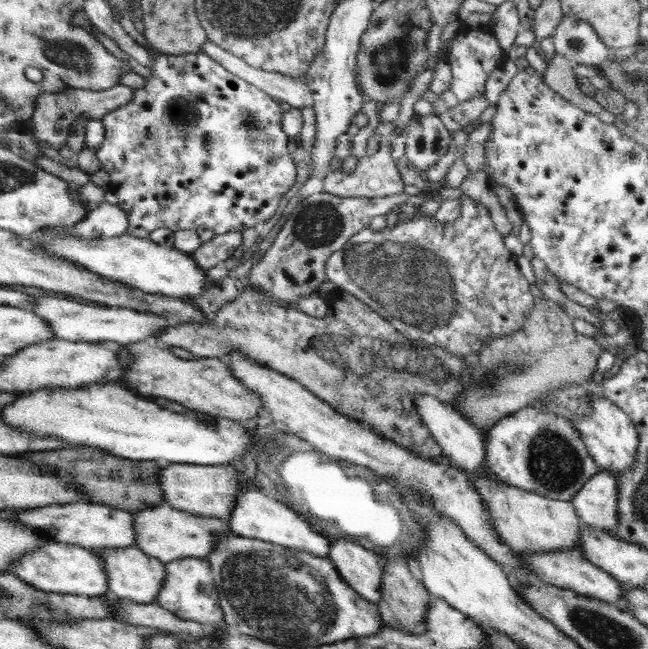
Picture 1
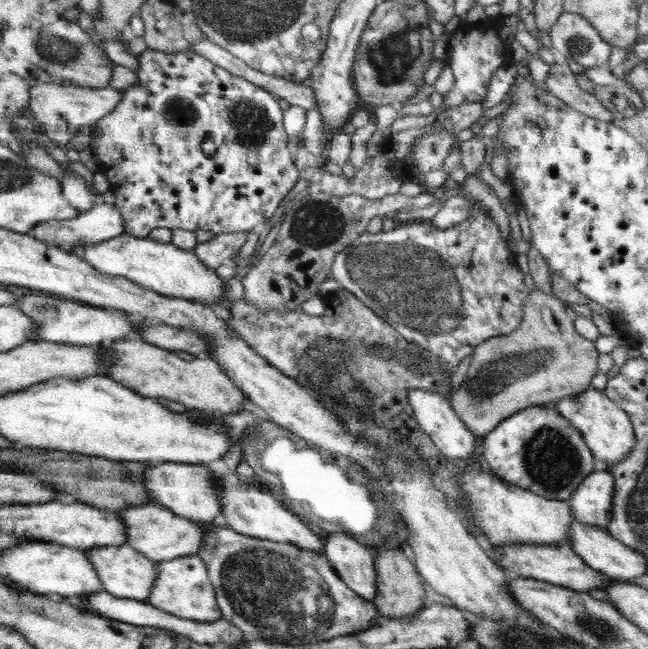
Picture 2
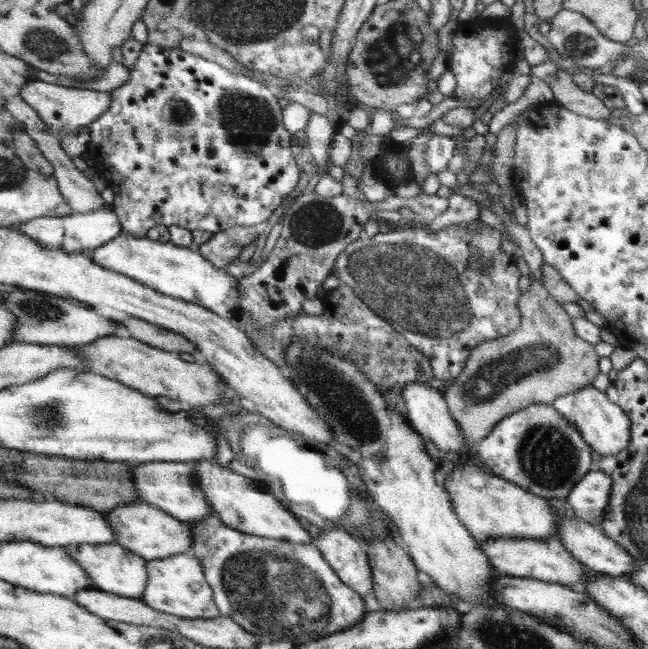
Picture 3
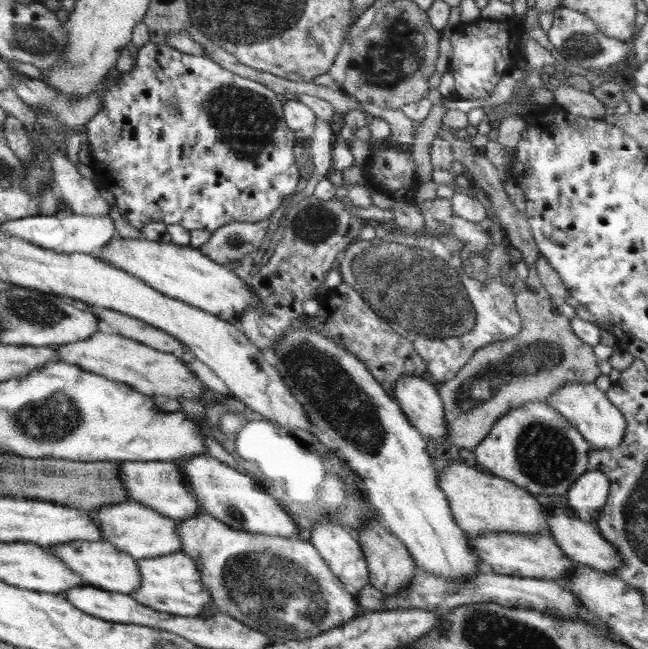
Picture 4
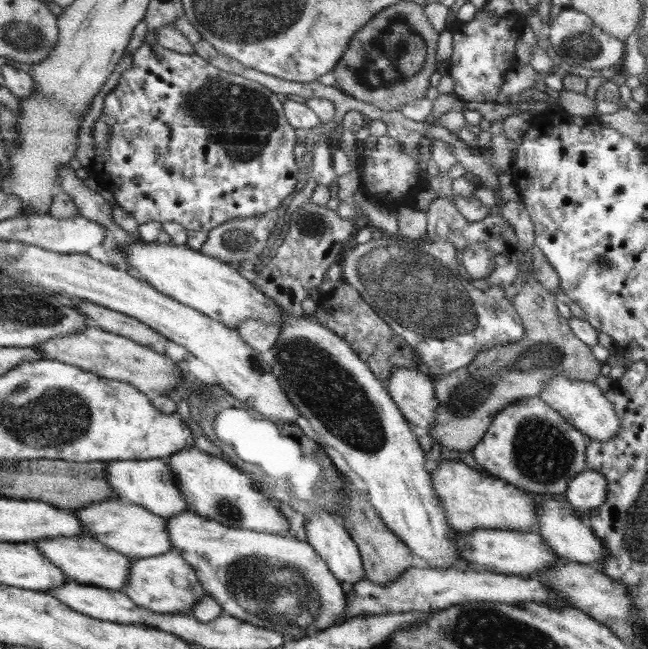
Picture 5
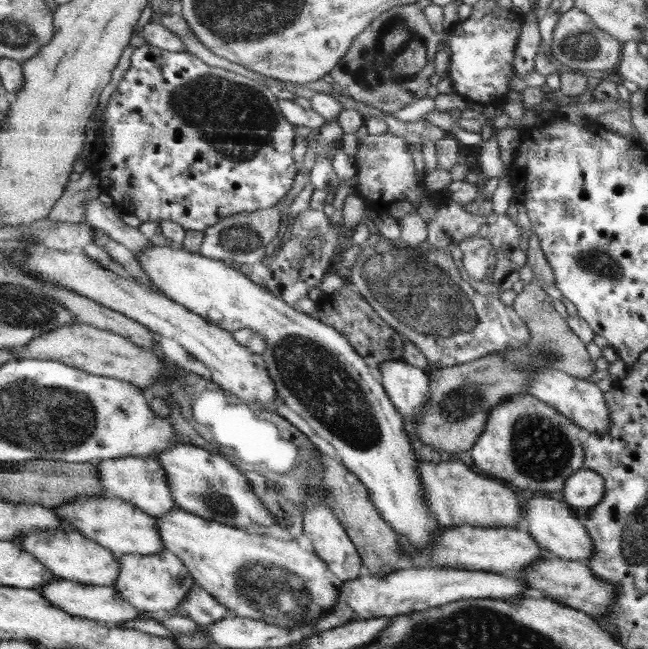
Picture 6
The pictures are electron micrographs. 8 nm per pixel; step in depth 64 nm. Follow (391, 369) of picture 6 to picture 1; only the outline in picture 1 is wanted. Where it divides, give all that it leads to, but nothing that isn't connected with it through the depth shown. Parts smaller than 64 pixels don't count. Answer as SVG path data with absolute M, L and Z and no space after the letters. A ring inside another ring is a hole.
M416 393L414 394L414 404L425 427L441 448L441 459L449 461L454 466L458 465L459 469L466 471L468 475L478 472L485 460L486 432L478 430L455 407L435 399L433 396Z

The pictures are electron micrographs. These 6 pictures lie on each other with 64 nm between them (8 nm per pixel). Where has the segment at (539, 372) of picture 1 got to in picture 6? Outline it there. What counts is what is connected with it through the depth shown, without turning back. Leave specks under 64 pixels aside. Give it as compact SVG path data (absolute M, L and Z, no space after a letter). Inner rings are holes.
M538 282L527 284L518 293L511 308L529 328L530 342L522 348L509 348L491 352L478 360L427 371L430 379L428 400L422 418L413 421L418 438L445 454L471 450L481 435L489 412L503 400L519 394L527 394L529 378L536 371L555 368L567 375L588 379L595 371L586 343L576 336L551 303L552 298Z

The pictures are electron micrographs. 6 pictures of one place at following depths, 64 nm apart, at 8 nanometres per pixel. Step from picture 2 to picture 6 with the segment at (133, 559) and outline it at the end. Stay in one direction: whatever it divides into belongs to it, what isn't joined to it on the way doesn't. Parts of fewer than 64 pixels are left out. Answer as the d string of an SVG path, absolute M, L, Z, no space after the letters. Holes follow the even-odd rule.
M34 531L21 539L14 539L14 545L29 550L42 564L48 565L50 573L59 579L76 581L89 585L114 586L120 574L120 556L100 544L85 538L77 531L50 532Z

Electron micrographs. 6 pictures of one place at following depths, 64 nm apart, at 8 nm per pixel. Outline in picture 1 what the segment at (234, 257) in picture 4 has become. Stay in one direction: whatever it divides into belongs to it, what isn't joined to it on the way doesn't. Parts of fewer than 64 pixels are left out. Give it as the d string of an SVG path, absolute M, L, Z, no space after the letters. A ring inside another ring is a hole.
M227 232L218 234L208 242L203 242L190 256L200 268L208 269L216 266L222 261L230 261L233 252L242 245L242 233Z

